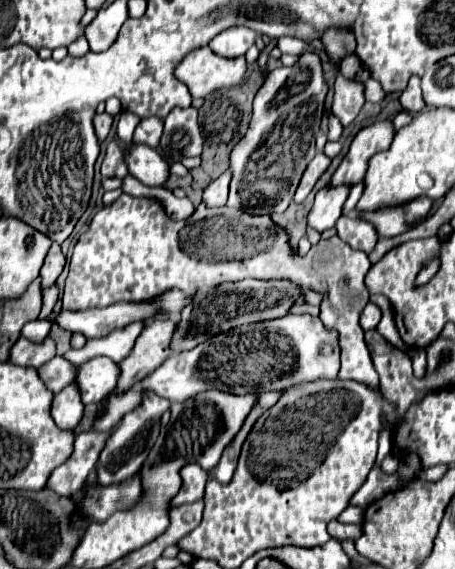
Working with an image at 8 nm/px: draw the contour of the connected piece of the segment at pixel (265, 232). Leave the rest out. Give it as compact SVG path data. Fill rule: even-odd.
M122 193L114 203L104 205L92 217L88 231L82 233L74 245L62 308L84 310L108 307L118 301L144 301L162 295L172 287L190 295L198 289L208 289L208 285L240 281L246 277L290 279L328 299L328 305L320 307L320 319L326 327L340 333L342 367L338 379L354 379L376 387L376 369L364 343L364 331L358 325L358 317L368 303L364 275L370 265L372 263L364 251L344 245L338 235L326 241L320 239L318 245L300 257L292 255L288 235L276 227L268 215L250 215L228 207L208 209L200 203L194 215L186 221L172 221L164 213L160 201Z

